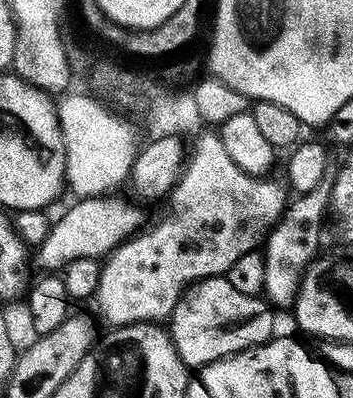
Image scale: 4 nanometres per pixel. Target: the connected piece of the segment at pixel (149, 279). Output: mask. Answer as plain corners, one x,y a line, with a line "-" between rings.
198,132
192,141
193,147
191,143
181,177
167,197
169,210
153,226
142,228
140,233
104,258
95,302
101,312
100,320
105,320
106,326
134,325
140,321
164,322
173,314
187,283
228,274
231,263
254,252
286,211
286,186
282,182
281,186
277,181
265,181
269,179
235,167
216,132

